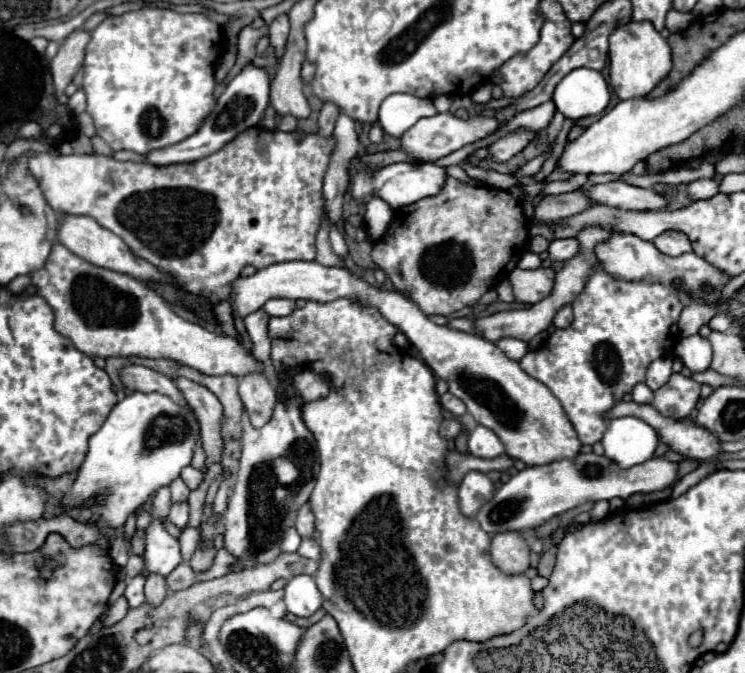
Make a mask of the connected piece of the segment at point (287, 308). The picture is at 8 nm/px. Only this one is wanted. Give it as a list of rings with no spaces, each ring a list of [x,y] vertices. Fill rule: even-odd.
[[[275,298],[275,300],[269,300],[263,310],[269,314],[269,316],[289,316],[289,312],[295,310],[295,300],[287,300],[287,298]]]

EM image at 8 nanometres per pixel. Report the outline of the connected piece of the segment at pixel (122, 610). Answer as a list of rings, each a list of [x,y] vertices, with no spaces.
[[[121,596],[113,606],[109,606],[109,610],[107,610],[107,618],[105,618],[105,626],[119,622],[119,620],[127,614],[127,610],[129,610],[129,604],[127,604],[125,596]]]

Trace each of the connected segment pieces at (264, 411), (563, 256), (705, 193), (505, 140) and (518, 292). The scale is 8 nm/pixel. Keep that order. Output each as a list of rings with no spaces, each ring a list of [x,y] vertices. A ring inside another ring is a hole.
[[[249,374],[239,378],[239,396],[249,414],[249,422],[261,428],[269,422],[277,404],[277,392],[265,374]]]
[[[569,238],[569,240],[553,240],[549,244],[549,260],[551,262],[565,262],[569,258],[573,258],[577,254],[577,240]]]
[[[701,178],[701,180],[695,180],[689,184],[689,196],[693,200],[705,200],[705,198],[711,198],[719,192],[719,184],[717,180],[713,178]]]
[[[517,128],[515,132],[509,132],[501,138],[497,138],[489,152],[491,152],[491,158],[497,160],[497,162],[507,162],[509,158],[513,158],[517,152],[521,152],[533,138],[535,138],[537,132],[529,130],[529,128]]]
[[[539,266],[535,270],[515,268],[509,274],[509,280],[513,284],[513,294],[515,294],[517,302],[535,304],[551,292],[553,280],[555,280],[555,270],[551,266],[549,268]]]

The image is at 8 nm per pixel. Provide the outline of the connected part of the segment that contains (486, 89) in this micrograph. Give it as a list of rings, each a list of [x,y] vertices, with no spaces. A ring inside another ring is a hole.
[[[487,82],[487,84],[481,84],[477,90],[471,92],[471,100],[477,102],[477,104],[487,104],[487,102],[493,98],[493,96],[491,96],[491,88],[493,88],[493,86],[491,86],[489,82]]]

